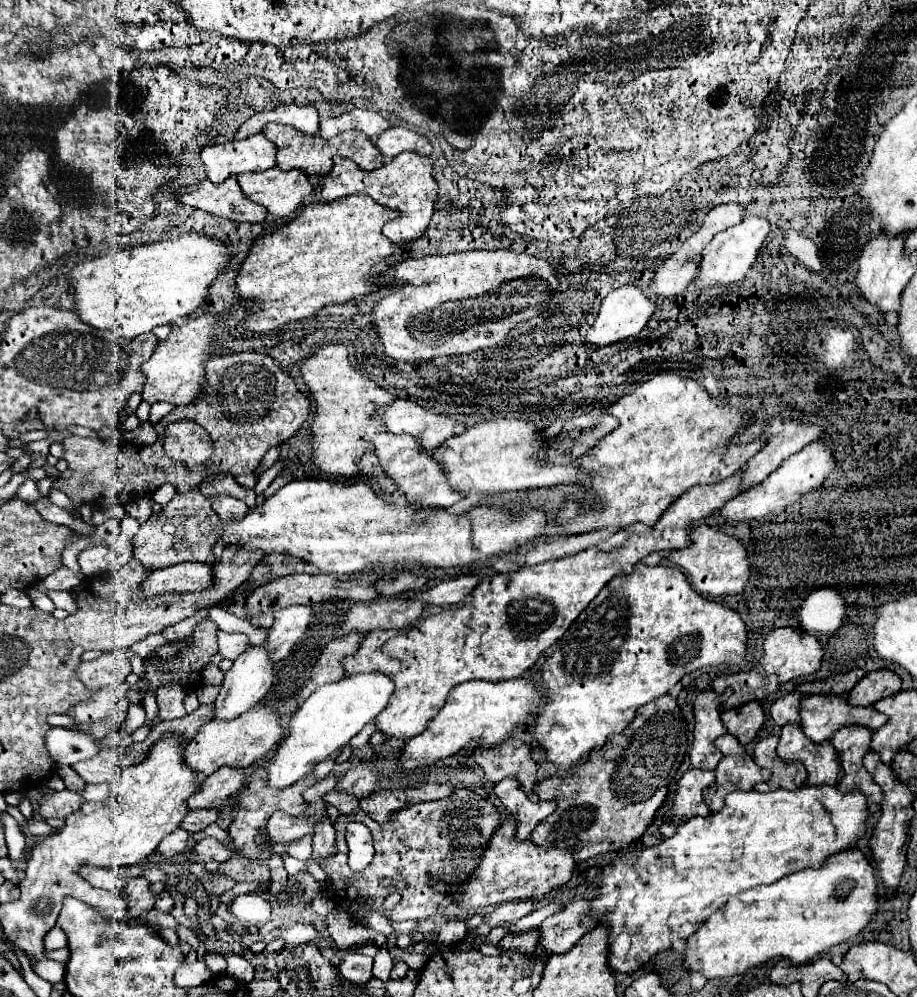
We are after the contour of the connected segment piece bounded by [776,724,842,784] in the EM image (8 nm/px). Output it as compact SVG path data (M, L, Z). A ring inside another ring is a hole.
M788 724L782 728L778 756L786 762L800 760L808 770L808 784L836 784L842 778L838 754L832 742L808 742L800 724Z

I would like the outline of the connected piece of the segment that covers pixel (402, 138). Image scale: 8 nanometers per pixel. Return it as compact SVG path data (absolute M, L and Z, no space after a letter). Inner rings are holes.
M394 126L394 128L388 128L386 132L382 132L376 138L376 146L382 152L382 156L386 156L386 158L394 158L404 150L414 150L422 156L430 156L430 152L432 152L432 144L426 136L400 128L400 126Z

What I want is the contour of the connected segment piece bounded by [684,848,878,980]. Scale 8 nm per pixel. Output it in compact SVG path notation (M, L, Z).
M858 848L842 850L842 854L834 854L828 862L818 870L802 870L796 874L788 874L788 878L780 878L768 886L756 886L746 890L734 898L730 898L716 914L712 914L692 938L688 938L684 964L688 970L702 972L708 980L734 976L746 972L750 966L764 964L772 958L790 958L792 962L808 962L816 954L852 940L862 928L870 924L870 920L878 912L878 882L872 874L872 866L866 854Z

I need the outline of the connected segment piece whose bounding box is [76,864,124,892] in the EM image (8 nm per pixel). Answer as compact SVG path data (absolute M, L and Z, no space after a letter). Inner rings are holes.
M84 864L76 870L76 874L82 876L86 882L90 882L96 888L106 888L112 892L122 892L122 888L124 888L124 882L106 868L92 868L92 866Z

